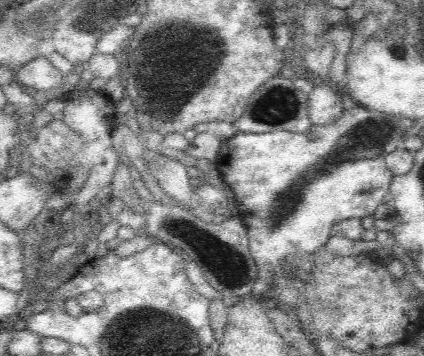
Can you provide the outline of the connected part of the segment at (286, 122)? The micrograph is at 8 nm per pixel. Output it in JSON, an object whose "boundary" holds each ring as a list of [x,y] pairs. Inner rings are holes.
{"boundary":[[[281,75],[260,87],[247,103],[243,115],[235,121],[239,131],[245,133],[265,133],[268,131],[285,130],[293,133],[307,133],[312,126],[308,114],[308,94],[297,89],[291,78]]]}

